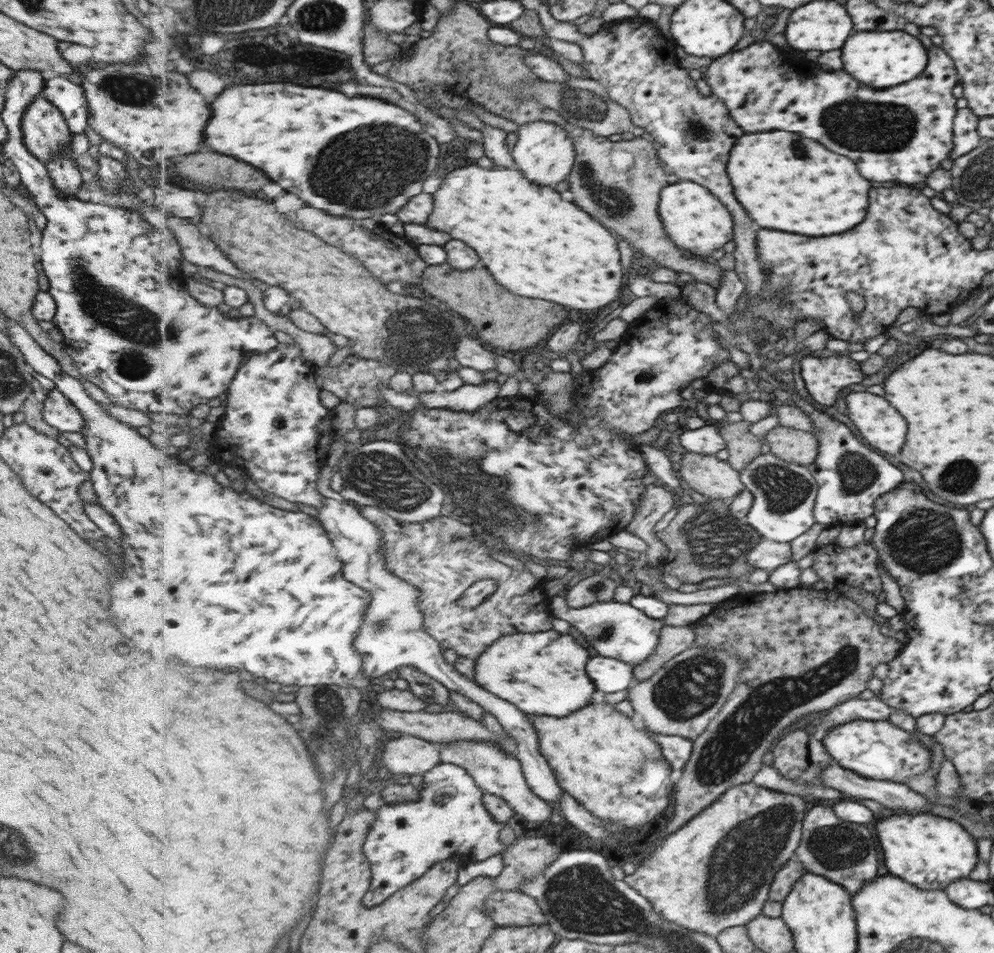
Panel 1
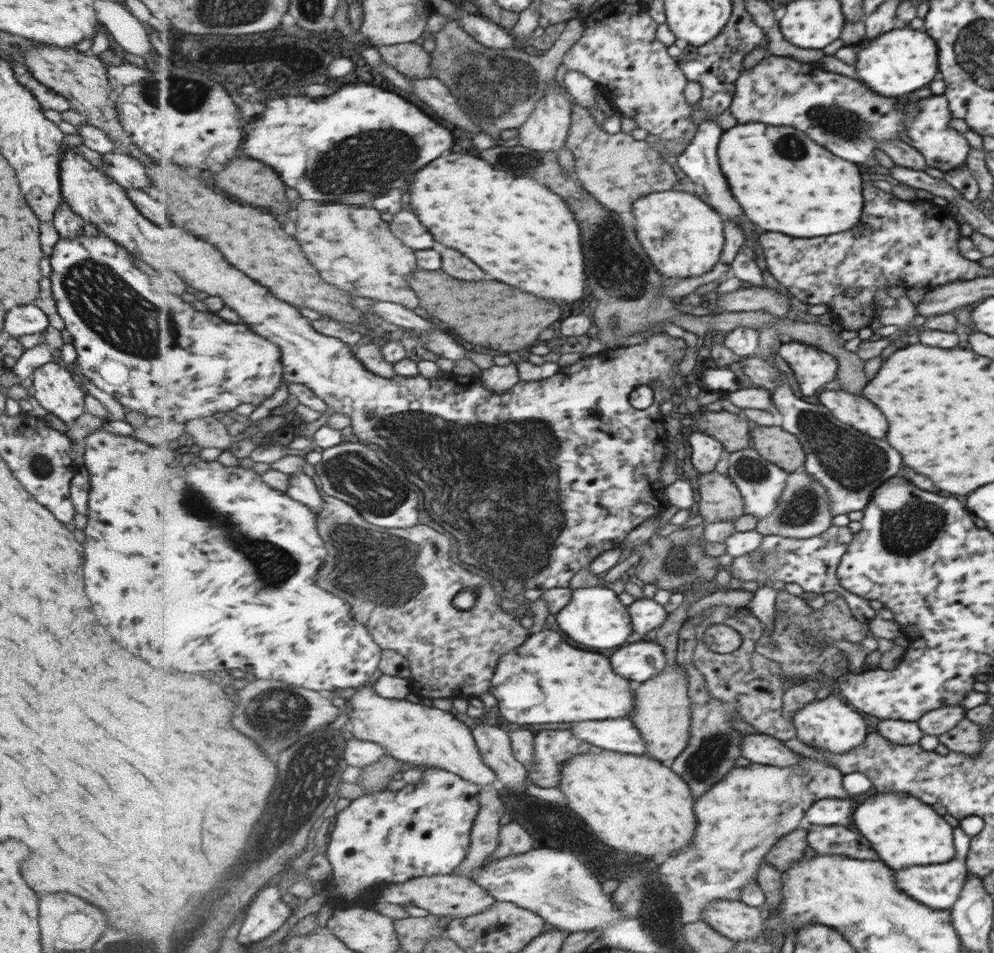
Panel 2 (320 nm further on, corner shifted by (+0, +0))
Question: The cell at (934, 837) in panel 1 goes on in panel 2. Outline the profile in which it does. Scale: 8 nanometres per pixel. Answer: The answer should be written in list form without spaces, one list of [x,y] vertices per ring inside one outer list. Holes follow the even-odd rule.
[[[889,792],[865,798],[853,810],[853,824],[857,832],[863,832],[863,836],[871,840],[871,848],[879,852],[879,860],[883,860],[883,864],[891,864],[893,870],[943,864],[954,859],[951,826],[927,804],[909,794]]]

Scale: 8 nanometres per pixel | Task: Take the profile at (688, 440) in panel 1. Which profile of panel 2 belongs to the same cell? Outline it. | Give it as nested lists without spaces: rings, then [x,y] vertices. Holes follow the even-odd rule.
[[[697,431],[688,438],[692,448],[691,461],[701,474],[713,472],[717,462],[726,455],[724,445],[714,436]]]

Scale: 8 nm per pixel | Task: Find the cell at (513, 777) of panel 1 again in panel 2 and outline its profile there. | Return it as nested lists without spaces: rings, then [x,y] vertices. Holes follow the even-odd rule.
[[[370,685],[359,687],[347,703],[352,709],[345,727],[353,732],[355,738],[380,744],[386,754],[403,762],[447,769],[481,787],[505,788],[496,772],[482,759],[471,728],[457,720],[451,712],[420,702],[383,698]]]

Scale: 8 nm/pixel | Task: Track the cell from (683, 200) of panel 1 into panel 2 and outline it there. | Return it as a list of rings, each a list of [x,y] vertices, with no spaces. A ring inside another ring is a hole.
[[[652,192],[634,202],[632,214],[639,240],[665,278],[693,278],[714,270],[726,247],[726,223],[721,214],[695,192]]]

